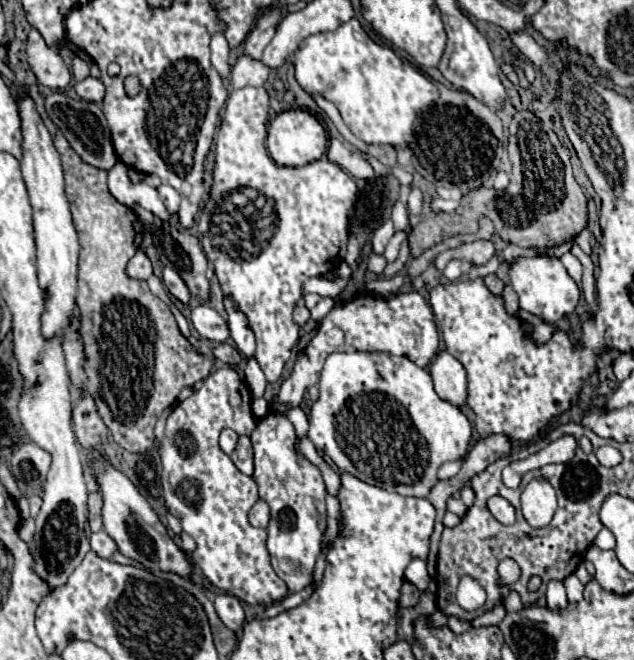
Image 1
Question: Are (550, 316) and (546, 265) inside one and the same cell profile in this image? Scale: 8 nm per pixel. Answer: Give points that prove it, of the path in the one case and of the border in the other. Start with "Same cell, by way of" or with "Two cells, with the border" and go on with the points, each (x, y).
Same cell, by way of (547, 297)

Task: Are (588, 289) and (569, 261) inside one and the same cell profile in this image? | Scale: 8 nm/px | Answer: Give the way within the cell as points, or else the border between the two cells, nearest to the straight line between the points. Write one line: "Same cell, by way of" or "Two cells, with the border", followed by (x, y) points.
Two cells, with the border (571, 251), (571, 254), (573, 254), (573, 256), (576, 256), (579, 259), (579, 262), (581, 262), (582, 264), (582, 280), (580, 285)

